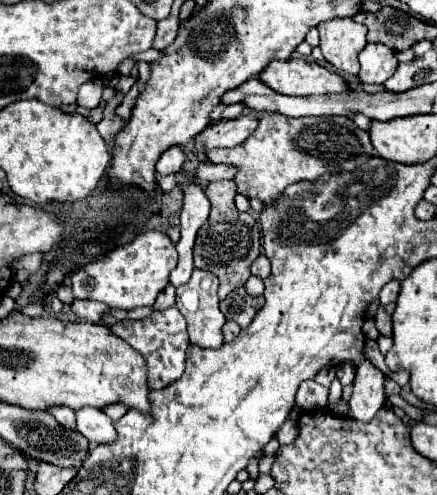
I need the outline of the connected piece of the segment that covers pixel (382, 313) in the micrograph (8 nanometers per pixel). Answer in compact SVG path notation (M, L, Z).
M388 304L388 306L382 306L378 308L374 320L376 320L376 328L380 334L384 336L392 336L392 312L394 312L394 304Z

